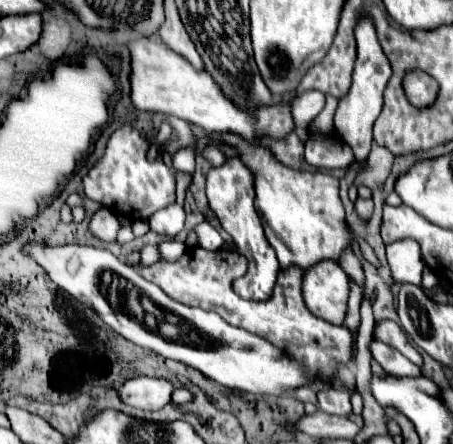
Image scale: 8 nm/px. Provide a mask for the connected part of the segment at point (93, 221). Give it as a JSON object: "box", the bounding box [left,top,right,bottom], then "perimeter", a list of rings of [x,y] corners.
{"box":[90,211,120,242],"perimeter":[[[97,211],[90,218],[90,230],[106,242],[114,242],[120,229],[118,215],[112,211]]]}

